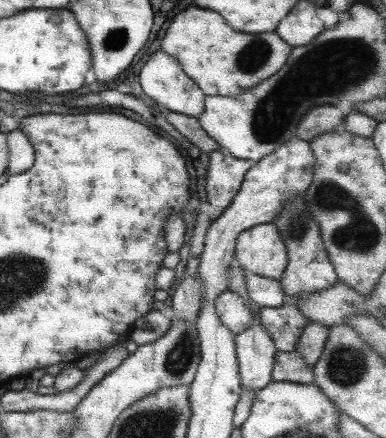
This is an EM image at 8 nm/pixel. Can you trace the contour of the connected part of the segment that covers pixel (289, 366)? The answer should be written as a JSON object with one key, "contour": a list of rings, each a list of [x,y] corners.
{"contour":[[[277,351],[275,355],[274,381],[290,383],[314,383],[313,368],[296,351]]]}

